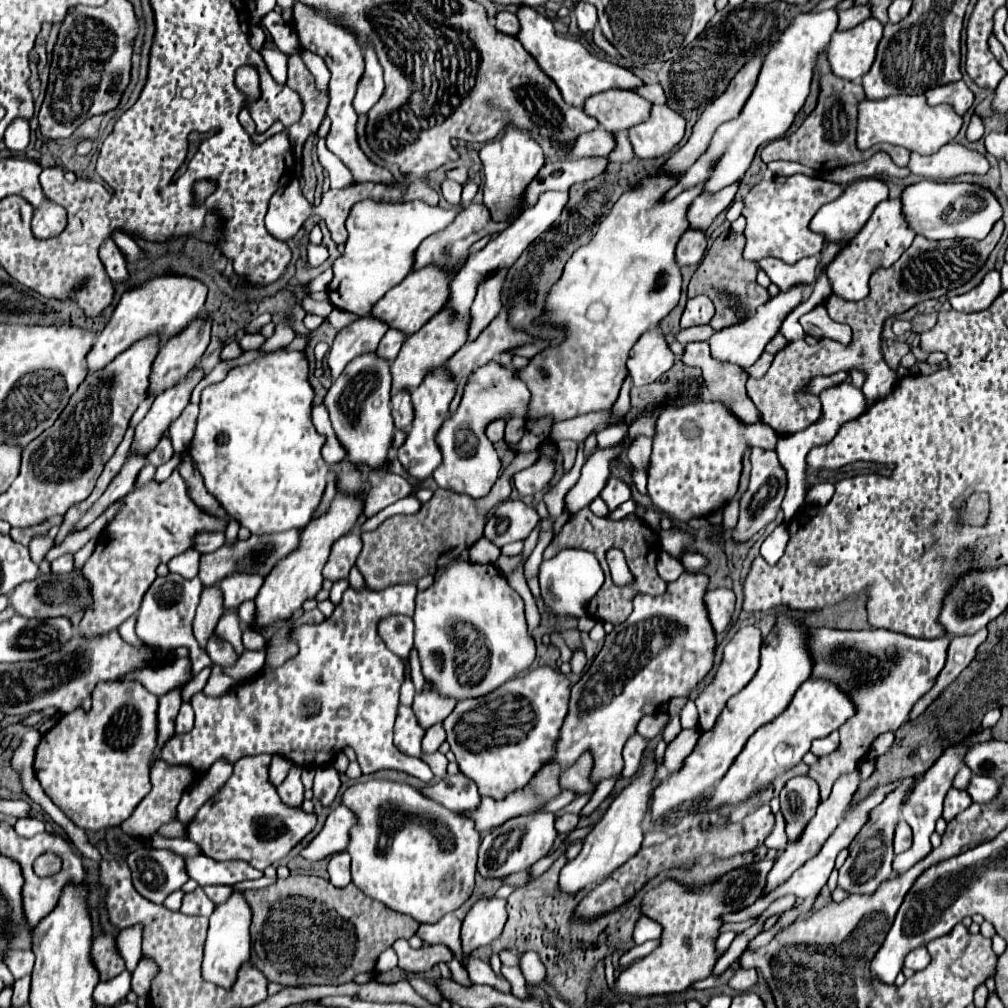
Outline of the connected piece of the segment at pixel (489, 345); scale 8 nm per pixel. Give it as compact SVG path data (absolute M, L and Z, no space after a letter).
M501 312L475 342L467 342L461 350L457 350L445 364L447 372L453 378L467 378L473 370L485 366L501 352L507 352L515 346L533 342L527 334L513 330L507 324L507 312Z

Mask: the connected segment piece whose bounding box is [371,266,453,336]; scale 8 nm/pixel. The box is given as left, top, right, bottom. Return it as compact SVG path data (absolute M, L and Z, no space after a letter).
M427 266L425 270L419 272L411 272L405 282L401 282L401 286L395 286L393 290L389 290L385 294L385 298L381 298L373 310L371 316L379 318L381 322L387 322L389 328L397 328L403 334L413 334L417 332L433 314L437 314L443 304L447 302L449 296L449 280L453 278L453 274L445 274L445 270L437 270L435 266Z

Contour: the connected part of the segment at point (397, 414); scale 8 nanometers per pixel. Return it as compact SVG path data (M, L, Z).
M401 392L391 398L391 412L393 412L395 426L399 430L405 430L409 426L409 422L413 420L413 406L411 406L409 392Z

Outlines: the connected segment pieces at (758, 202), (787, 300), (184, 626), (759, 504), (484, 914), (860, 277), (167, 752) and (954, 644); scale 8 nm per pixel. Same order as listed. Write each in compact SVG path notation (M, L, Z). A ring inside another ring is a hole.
M795 174L789 178L769 178L755 184L747 194L745 208L741 212L747 218L747 244L743 250L745 258L761 260L765 256L775 256L785 260L787 264L795 264L805 256L819 254L823 250L823 238L809 230L809 220L823 204L839 198L845 188L847 184L809 178L805 174Z
M803 284L801 286L793 286L787 292L779 292L775 298L771 298L765 306L761 306L761 310L757 310L757 314L753 318L747 318L745 322L725 328L721 332L715 332L713 338L709 340L709 344L713 344L713 358L721 360L721 362L729 362L729 364L739 364L739 366L753 366L757 362L757 358L761 356L765 344L779 332L781 322L785 320L785 316L803 300Z
M167 574L165 578L155 578L155 582L149 586L149 590L143 596L139 614L137 614L137 636L143 640L145 646L171 650L177 646L189 648L189 657L192 662L192 676L196 676L203 668L212 665L212 661L201 648L197 646L197 640L193 635L193 618L195 610L201 598L203 584L195 576L191 580L185 580L181 574Z
M753 448L751 450L751 482L747 492L741 496L741 512L739 512L739 522L733 530L733 538L737 542L749 540L753 534L757 534L761 528L771 524L781 510L781 500L785 498L787 492L787 474L785 468L781 466L777 452L775 450L763 450L763 448Z
M483 898L475 902L469 914L465 916L461 928L463 954L469 958L473 950L489 946L495 938L499 938L505 920L507 920L505 900Z
M899 198L881 202L873 210L873 214L871 214L869 222L865 224L865 228L861 230L861 234L857 234L857 238L853 238L853 242L843 246L839 250L839 254L835 256L835 260L829 264L829 278L833 278L833 292L845 300L865 298L865 294L869 294L867 282L869 282L871 274L879 268L893 266L901 258L901 254L911 246L913 238L915 238L913 230L909 230L905 226L905 220L901 218Z
M397 584L381 592L371 588L356 591L349 586L331 618L323 620L321 624L303 624L297 628L295 638L299 642L299 654L289 658L281 668L263 668L255 678L245 684L237 684L221 698L209 698L203 692L197 692L191 698L191 706L195 710L195 728L187 734L173 734L163 744L159 756L169 764L187 764L193 766L197 774L205 774L221 756L225 756L229 762L237 762L241 756L281 754L299 766L321 766L331 762L333 756L345 746L351 746L357 754L357 762L363 774L391 768L407 772L423 782L431 782L435 774L429 770L429 766L421 758L397 750L393 744L393 724L399 708L399 690L405 680L405 666L377 634L377 622L381 618L389 614L413 616L415 596L415 584ZM341 710L347 710L347 714L341 716Z
M979 630L977 634L971 634L971 636L953 636L953 638L951 638L945 668L943 668L941 674L937 676L935 686L913 706L913 710L911 710L911 720L919 718L919 716L927 710L927 706L969 666L969 662L975 658L975 650L979 648L979 644L981 644L985 638L987 638L987 630Z

